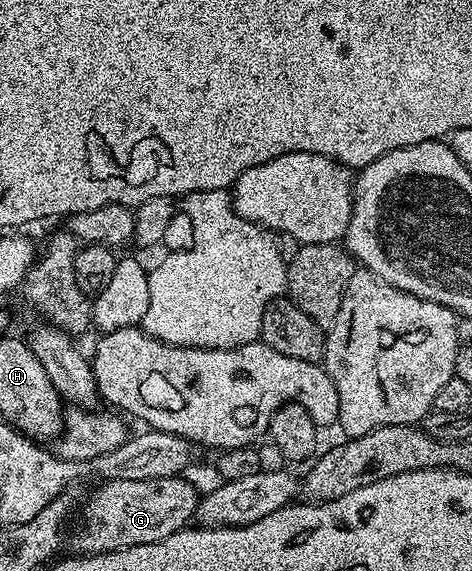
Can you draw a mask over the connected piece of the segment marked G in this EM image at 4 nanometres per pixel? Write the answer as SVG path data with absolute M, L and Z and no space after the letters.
M181 475L149 481L108 479L100 483L84 509L84 534L80 537L84 544L83 552L109 553L126 547L158 543L185 528L195 518L196 505L201 498L186 478Z

